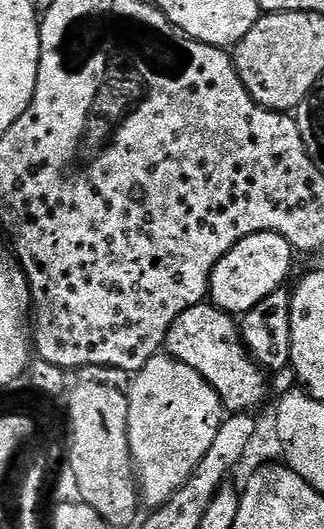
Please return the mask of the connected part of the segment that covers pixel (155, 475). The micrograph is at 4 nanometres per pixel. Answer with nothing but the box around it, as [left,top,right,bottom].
[126,356,225,508]

